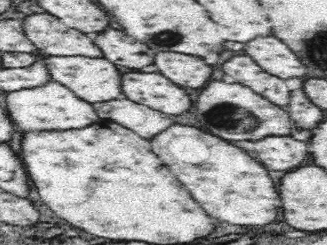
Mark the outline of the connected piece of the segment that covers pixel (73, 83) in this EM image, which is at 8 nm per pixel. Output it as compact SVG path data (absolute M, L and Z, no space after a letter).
M82 55L48 57L50 79L66 85L88 103L102 103L120 97L120 73L108 59L88 59Z

